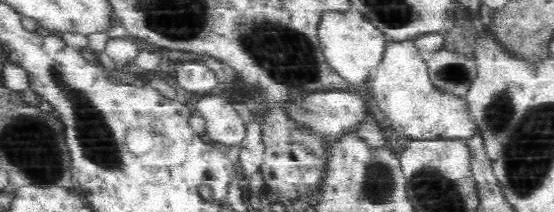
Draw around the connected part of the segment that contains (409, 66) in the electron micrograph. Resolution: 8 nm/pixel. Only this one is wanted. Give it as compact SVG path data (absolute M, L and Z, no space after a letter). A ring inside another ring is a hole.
M413 40L388 42L382 62L377 66L375 79L371 81L375 109L387 131L404 136L405 140L468 139L477 128L464 97L438 90L431 81L426 57Z

